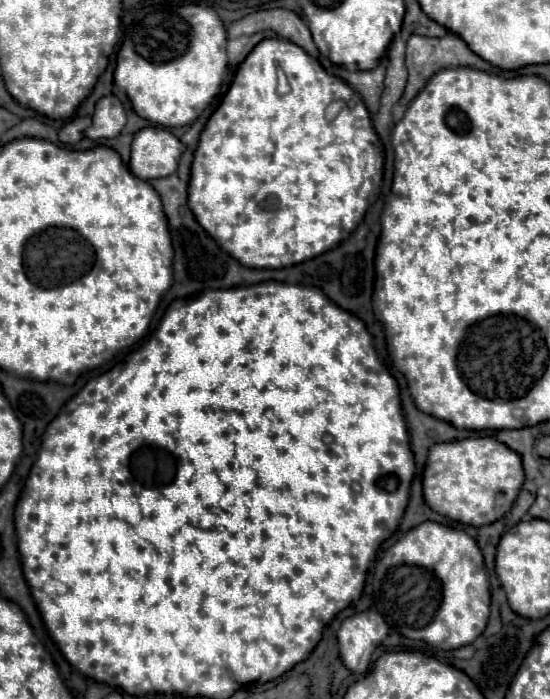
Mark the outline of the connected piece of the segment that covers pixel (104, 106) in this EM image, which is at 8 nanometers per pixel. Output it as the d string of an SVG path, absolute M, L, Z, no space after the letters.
M110 94L110 96L102 96L96 102L96 112L92 118L92 126L86 128L86 136L92 140L98 138L116 138L122 128L126 124L126 112L122 102Z

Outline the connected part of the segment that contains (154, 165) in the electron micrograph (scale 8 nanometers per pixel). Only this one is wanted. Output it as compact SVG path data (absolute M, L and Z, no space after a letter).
M146 126L134 134L130 170L142 180L162 178L176 172L186 146L166 128Z

